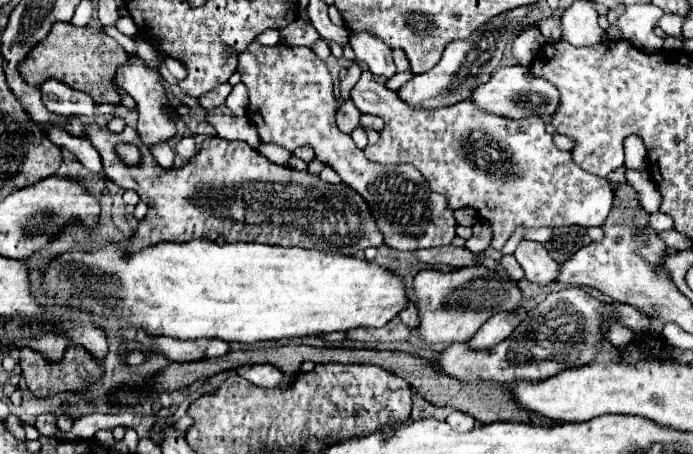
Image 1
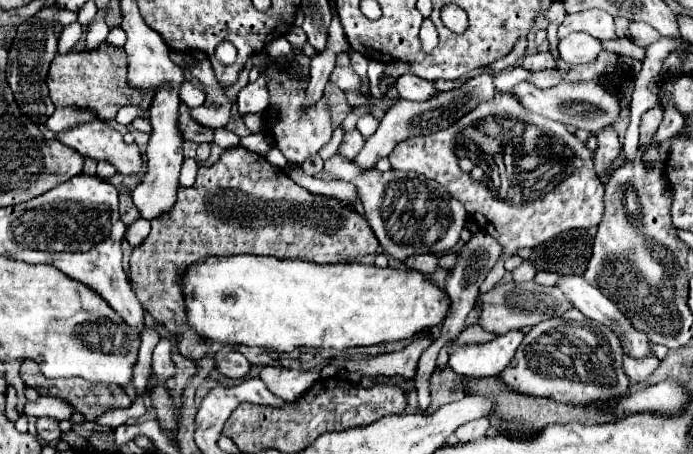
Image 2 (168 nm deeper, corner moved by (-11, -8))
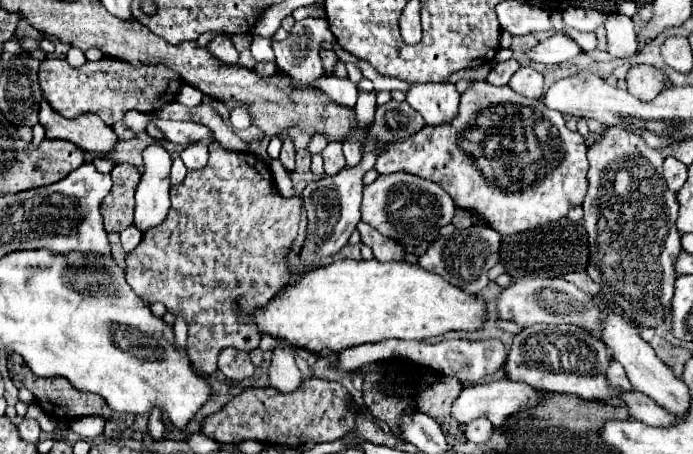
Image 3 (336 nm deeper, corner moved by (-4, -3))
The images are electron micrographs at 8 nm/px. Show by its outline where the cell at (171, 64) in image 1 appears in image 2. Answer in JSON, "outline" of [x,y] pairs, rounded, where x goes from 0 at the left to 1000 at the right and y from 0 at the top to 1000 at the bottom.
{"outline":[[[264,178],[261,183],[261,196],[258,196],[258,214],[261,214],[261,227],[267,227],[270,236],[287,236],[293,222],[296,222],[296,205],[290,196],[284,196],[276,178]]]}

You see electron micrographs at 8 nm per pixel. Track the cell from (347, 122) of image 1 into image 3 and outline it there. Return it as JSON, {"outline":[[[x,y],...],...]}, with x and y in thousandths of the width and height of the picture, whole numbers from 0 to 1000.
{"outline":[[[476,313],[465,330],[465,348],[468,348],[468,374],[470,374],[470,383],[488,383],[496,370],[494,317],[491,313]]]}

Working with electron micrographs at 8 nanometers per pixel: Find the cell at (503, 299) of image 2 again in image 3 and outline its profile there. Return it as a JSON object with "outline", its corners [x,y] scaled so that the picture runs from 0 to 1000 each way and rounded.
{"outline":[[[750,612],[733,634],[727,634],[716,656],[719,700],[742,705],[750,718],[768,714],[834,714],[843,718],[851,736],[869,744],[866,731],[866,687],[851,665],[851,652],[831,630],[808,617],[808,612]]]}

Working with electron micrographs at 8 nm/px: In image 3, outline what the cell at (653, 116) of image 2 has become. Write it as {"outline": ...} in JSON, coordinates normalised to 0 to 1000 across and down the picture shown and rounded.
{"outline":[[[918,141],[906,154],[903,185],[906,203],[921,220],[941,220],[958,194],[958,159],[947,145]]]}

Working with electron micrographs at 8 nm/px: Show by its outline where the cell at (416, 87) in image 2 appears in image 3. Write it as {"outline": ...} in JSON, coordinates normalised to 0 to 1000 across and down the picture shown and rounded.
{"outline":[[[595,181],[586,203],[586,225],[612,256],[615,273],[641,273],[661,247],[664,207],[652,181]]]}

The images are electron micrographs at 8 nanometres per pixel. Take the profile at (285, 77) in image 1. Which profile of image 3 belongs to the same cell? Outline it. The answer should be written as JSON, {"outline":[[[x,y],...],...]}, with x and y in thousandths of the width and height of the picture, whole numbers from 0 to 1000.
{"outline":[[[586,379],[545,388],[537,405],[525,410],[525,441],[519,454],[522,489],[534,493],[557,524],[574,529],[583,542],[626,533],[635,520],[635,502],[652,489],[655,467],[658,449],[644,419],[620,396]]]}

